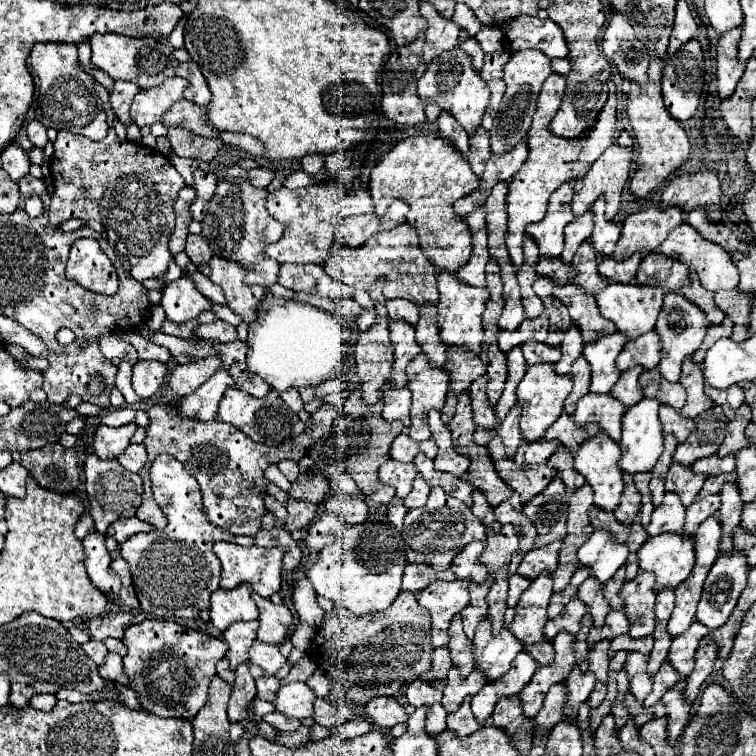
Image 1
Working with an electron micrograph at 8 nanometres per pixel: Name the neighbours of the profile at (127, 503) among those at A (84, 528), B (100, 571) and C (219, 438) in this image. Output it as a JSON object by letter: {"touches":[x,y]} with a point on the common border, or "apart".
{"A":{"touches":[93,521]},"B":{"touches":[99,533]},"C":{"touches":[141,493]}}

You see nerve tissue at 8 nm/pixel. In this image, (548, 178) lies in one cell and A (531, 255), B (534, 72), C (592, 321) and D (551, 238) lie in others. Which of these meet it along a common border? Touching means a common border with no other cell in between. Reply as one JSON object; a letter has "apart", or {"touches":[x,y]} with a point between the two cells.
{"A":{"touches":[522,247]},"B":{"touches":[536,104]},"C":"apart","D":{"touches":[547,205]}}

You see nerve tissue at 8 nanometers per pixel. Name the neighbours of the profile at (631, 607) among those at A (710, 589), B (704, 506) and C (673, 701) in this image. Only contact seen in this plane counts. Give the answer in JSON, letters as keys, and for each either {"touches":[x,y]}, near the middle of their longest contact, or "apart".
{"A":"apart","B":"apart","C":"apart"}

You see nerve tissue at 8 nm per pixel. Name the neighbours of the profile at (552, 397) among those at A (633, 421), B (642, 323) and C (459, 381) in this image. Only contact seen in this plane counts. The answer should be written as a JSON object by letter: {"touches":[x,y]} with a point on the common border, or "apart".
{"A":"apart","B":"apart","C":"apart"}

